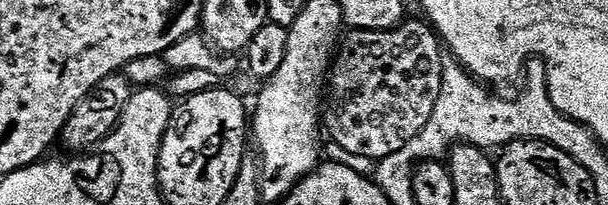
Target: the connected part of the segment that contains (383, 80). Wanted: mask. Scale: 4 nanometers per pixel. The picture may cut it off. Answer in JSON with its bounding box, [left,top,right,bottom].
[328,20,444,163]

